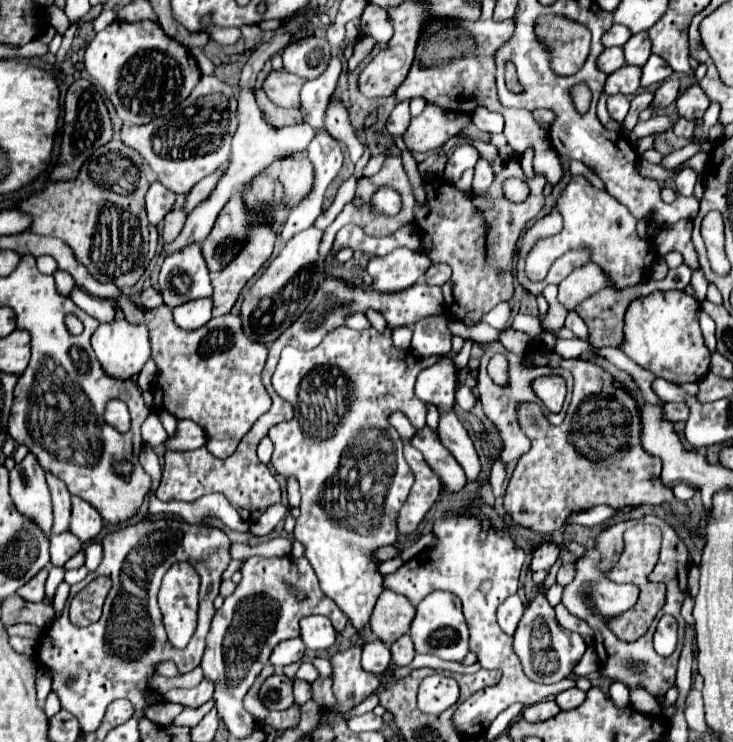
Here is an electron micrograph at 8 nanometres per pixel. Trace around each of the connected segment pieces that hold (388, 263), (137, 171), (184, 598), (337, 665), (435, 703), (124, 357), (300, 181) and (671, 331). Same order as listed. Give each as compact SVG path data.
M395 249L385 257L377 257L369 263L367 271L375 279L371 289L377 291L401 291L417 283L431 261L419 253L411 253L409 249Z
M117 137L97 149L75 179L49 183L45 191L31 195L17 209L29 213L29 233L63 239L93 277L113 281L123 289L133 287L141 279L159 239L157 227L147 221L145 213L143 197L147 189L143 157Z
M177 563L163 577L159 589L159 607L163 613L163 623L169 642L176 648L185 648L195 633L199 609L199 581L201 577L197 575L191 563Z
M349 647L331 659L333 665L333 693L337 697L337 707L329 711L347 711L369 697L377 685L379 677L361 667L361 647Z
M435 673L421 681L417 695L417 705L421 713L441 715L459 699L459 685L453 677Z
M125 319L101 323L91 337L91 345L93 345L93 351L97 353L97 359L103 365L103 369L111 377L117 377L117 379L131 379L133 375L137 375L143 369L143 365L151 357L151 337L149 337L147 325L133 325Z
M295 153L281 159L279 183L283 187L283 211L295 209L313 189L315 169L307 153Z
M655 291L631 301L619 349L637 365L671 383L695 383L709 371L709 351L699 327L699 303L683 291Z

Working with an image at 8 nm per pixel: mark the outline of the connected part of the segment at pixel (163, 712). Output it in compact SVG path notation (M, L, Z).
M165 701L165 703L157 703L155 707L153 705L147 705L143 711L149 720L156 724L166 725L171 723L183 709L184 707L181 704Z

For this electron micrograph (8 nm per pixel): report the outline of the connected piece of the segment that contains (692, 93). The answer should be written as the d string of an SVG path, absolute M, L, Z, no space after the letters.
M697 83L689 87L685 93L681 93L677 99L679 117L691 119L695 121L695 125L703 123L703 113L707 111L707 107L709 107L709 99L705 99L705 93L699 89Z

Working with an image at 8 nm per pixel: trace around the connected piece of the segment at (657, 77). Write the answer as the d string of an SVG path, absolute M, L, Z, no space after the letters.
M651 55L649 61L643 67L641 87L651 87L651 85L657 85L657 83L663 83L671 75L673 75L673 69L669 69L669 65L665 63L665 59L657 57L657 55Z

